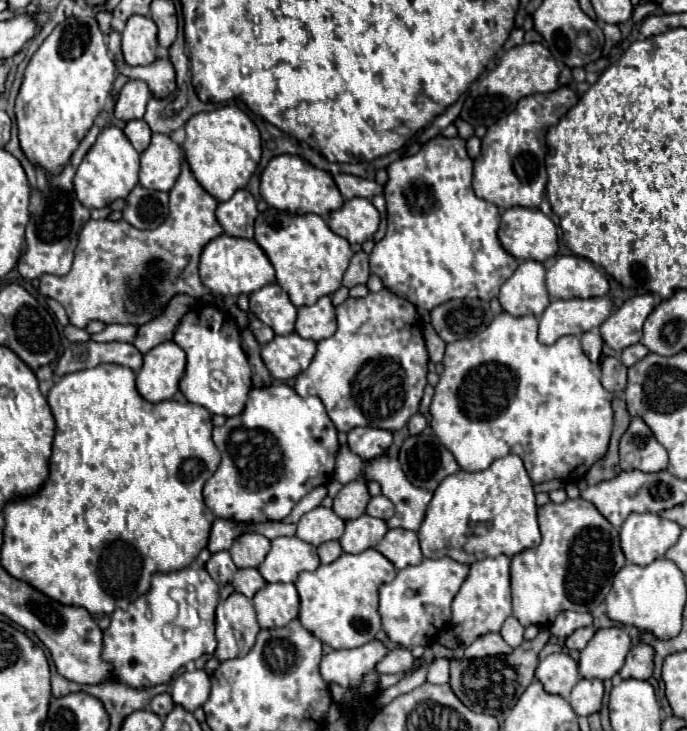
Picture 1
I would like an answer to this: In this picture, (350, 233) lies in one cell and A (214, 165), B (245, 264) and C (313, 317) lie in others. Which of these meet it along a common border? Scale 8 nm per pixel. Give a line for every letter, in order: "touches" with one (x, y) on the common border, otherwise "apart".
A: apart
B: apart
C: apart

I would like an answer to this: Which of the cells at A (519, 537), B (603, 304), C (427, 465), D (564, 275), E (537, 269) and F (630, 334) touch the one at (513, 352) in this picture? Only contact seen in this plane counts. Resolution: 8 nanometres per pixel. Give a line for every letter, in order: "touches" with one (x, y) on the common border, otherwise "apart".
A: touches (501, 457)
B: touches (556, 340)
C: touches (445, 447)
D: apart
E: touches (520, 315)
F: apart

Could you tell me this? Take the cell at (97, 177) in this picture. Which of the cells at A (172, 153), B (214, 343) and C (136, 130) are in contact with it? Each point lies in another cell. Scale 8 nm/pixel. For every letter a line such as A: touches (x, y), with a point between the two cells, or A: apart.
A: touches (139, 168)
B: apart
C: touches (130, 141)

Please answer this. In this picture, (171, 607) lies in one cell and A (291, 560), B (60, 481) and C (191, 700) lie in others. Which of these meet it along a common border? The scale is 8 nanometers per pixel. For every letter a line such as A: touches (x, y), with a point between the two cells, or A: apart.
A: apart
B: touches (149, 586)
C: touches (177, 673)

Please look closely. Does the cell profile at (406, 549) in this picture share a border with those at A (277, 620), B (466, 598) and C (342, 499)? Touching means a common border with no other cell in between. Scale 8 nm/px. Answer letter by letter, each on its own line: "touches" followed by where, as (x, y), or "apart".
A: apart
B: apart
C: apart

